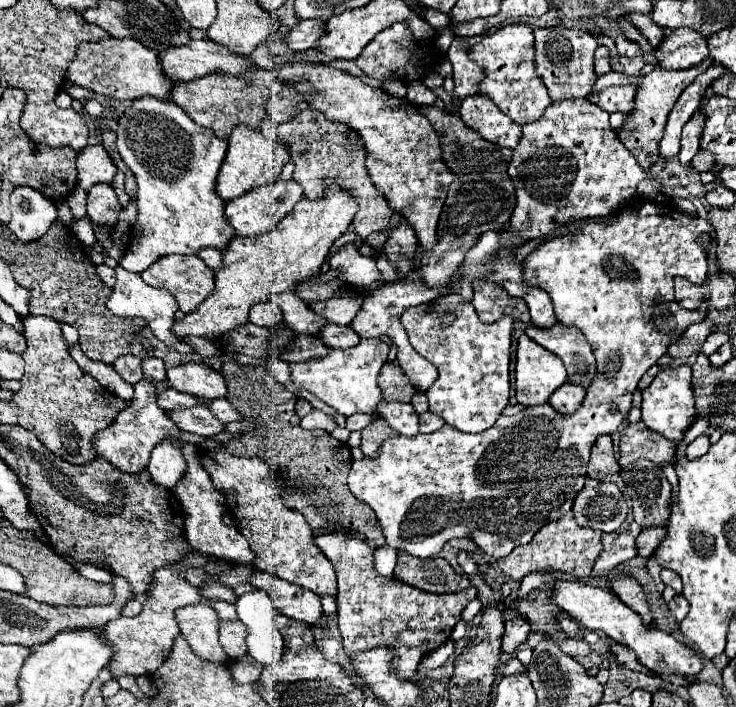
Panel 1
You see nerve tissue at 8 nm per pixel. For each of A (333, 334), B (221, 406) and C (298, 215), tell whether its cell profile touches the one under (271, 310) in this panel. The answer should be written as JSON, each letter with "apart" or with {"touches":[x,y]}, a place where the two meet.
{"A":"apart","B":"apart","C":{"touches":[252,306]}}

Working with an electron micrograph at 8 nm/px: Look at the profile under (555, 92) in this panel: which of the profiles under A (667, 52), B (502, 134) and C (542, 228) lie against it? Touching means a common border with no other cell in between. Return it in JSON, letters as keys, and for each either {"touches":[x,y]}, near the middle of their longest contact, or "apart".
{"A":"apart","B":"apart","C":{"touches":[569,99]}}

